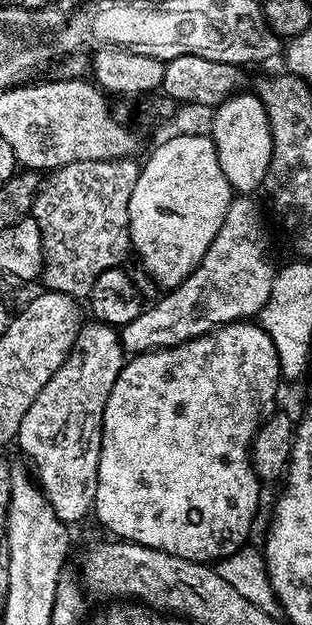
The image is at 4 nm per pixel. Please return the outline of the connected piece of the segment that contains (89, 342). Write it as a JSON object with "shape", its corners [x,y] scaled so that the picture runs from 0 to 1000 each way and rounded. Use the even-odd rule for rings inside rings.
{"shape":[[[279,514],[253,528],[250,542],[224,558],[205,582],[192,582],[167,608],[154,608],[154,614],[128,621],[128,634],[103,640],[103,653],[90,653],[90,659],[77,659],[77,672],[64,672],[51,714],[96,731],[93,744],[128,773],[128,782],[176,816],[192,835],[215,838],[250,835],[272,826],[276,816],[282,822],[292,814],[288,782],[314,755],[308,702],[327,685],[327,661],[346,646],[346,634],[385,602],[394,584],[397,562],[381,530],[362,522],[340,520],[337,515]]]}

